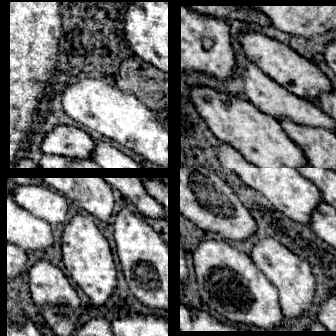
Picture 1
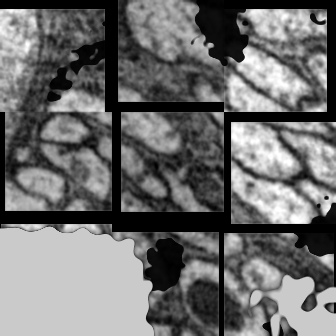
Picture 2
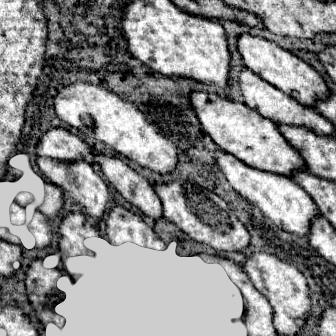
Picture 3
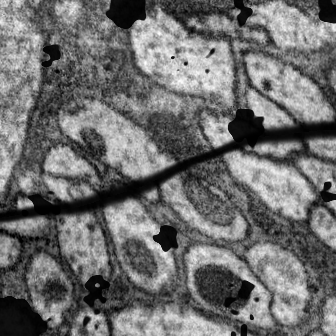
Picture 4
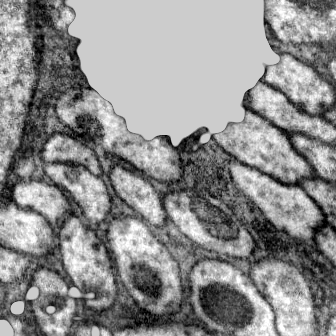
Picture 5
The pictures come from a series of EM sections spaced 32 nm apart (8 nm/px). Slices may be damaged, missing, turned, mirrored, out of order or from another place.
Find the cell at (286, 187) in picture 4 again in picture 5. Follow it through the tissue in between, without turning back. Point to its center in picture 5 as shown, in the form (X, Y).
(292, 211)

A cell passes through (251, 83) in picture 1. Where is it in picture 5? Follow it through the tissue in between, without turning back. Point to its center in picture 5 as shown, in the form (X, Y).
(272, 104)

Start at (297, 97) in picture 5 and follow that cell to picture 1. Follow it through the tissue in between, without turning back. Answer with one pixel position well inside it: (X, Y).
(283, 64)

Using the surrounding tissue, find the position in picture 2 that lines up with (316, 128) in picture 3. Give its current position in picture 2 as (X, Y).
(322, 138)

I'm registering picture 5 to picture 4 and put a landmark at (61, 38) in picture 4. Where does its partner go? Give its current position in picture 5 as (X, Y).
(59, 29)

